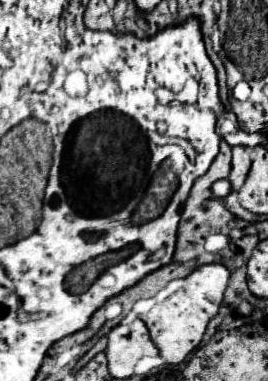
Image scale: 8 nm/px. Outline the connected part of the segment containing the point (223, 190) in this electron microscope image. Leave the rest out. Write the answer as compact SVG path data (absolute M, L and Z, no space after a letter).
M227 179L226 183L223 183L223 180L217 180L217 182L213 182L213 186L211 186L211 192L213 192L213 198L217 198L217 200L223 200L223 198L225 198L225 196L227 196L231 190L231 182L229 182Z

